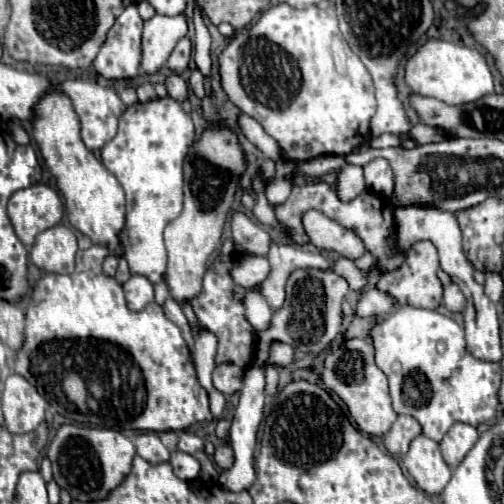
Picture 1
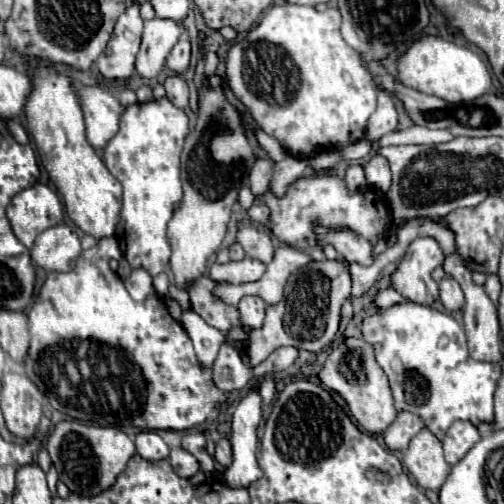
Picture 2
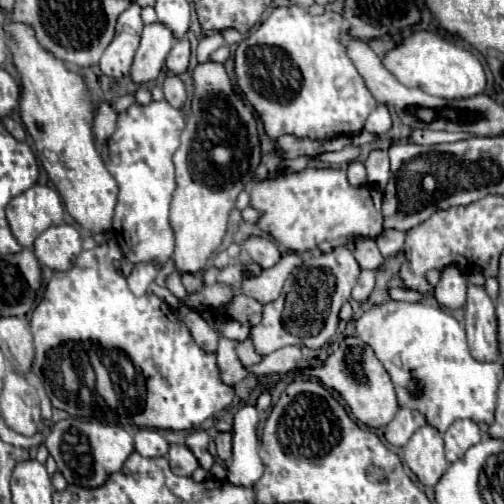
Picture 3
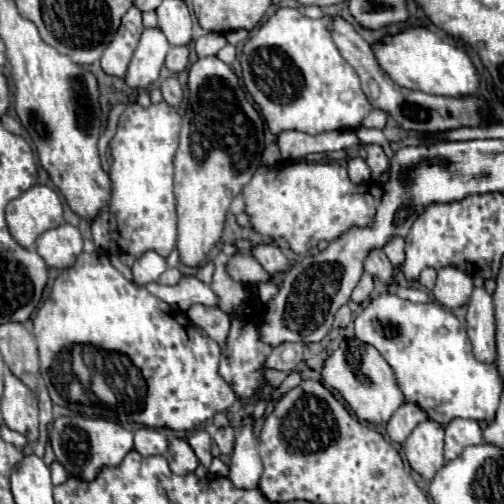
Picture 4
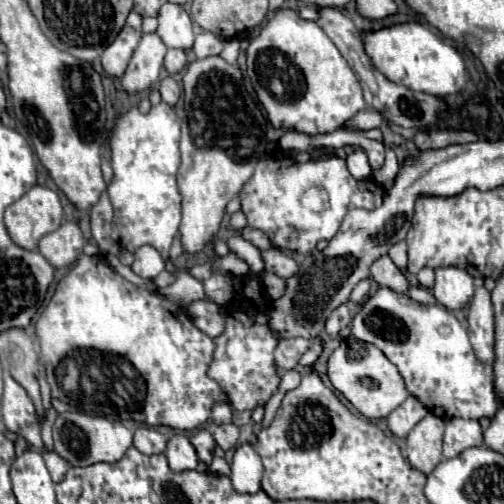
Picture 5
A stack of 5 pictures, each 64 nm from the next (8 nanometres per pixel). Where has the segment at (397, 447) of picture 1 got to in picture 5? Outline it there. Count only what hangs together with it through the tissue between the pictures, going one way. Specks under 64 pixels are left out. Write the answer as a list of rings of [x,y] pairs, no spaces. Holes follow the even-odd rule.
[[[408,396],[404,404],[400,404],[390,416],[388,416],[388,428],[396,438],[406,438],[408,432],[428,414],[428,410],[420,404],[418,398]]]

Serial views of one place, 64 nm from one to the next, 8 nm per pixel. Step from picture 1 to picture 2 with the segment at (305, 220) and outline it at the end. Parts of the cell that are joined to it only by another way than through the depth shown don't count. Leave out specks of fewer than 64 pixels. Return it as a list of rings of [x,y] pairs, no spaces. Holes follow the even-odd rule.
[[[316,224],[314,226],[314,234],[318,238],[318,244],[320,246],[334,246],[336,252],[340,256],[344,256],[348,262],[358,262],[358,264],[372,264],[372,244],[350,232],[350,230],[342,230],[342,228],[328,228],[328,226],[322,226],[322,224]]]

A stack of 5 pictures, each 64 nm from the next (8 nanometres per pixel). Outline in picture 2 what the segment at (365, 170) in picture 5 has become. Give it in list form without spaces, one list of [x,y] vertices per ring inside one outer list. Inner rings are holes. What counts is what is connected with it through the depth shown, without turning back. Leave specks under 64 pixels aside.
[[[350,166],[350,168],[346,170],[344,182],[346,182],[346,188],[348,188],[350,192],[358,192],[358,190],[364,190],[364,188],[366,188],[364,168],[362,168],[362,166]]]

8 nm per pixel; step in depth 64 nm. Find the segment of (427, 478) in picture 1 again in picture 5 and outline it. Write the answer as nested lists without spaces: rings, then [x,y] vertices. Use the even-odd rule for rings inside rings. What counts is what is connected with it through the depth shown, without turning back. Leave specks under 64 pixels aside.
[[[428,414],[420,420],[412,432],[406,436],[406,454],[410,464],[424,472],[432,472],[436,464],[442,462],[442,436],[444,436],[444,420]]]

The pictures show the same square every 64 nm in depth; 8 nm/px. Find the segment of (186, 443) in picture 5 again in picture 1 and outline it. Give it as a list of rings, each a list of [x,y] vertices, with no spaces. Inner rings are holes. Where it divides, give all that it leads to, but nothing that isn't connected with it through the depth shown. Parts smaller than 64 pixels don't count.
[[[174,450],[174,452],[172,452],[170,464],[172,464],[176,476],[178,476],[180,480],[186,480],[186,482],[198,478],[200,468],[202,468],[200,462],[198,462],[194,456],[190,456],[190,454],[186,454],[186,452],[180,452],[180,450]]]

